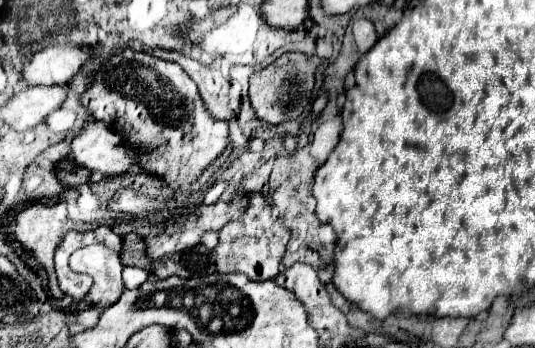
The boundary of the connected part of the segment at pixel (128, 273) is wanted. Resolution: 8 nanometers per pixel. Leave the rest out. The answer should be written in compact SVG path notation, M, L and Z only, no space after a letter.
M124 267L122 279L124 279L126 289L136 289L148 279L148 273L142 267Z

